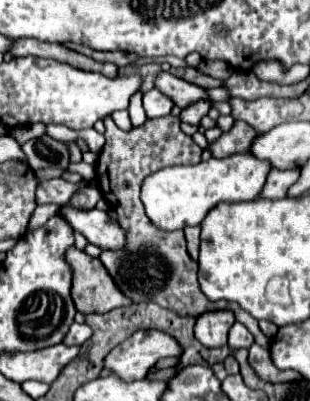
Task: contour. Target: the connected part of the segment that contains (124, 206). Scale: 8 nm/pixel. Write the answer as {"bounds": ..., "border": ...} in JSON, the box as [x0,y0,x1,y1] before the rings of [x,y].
{"bounds":[96,114,270,348],"border":[[[174,114],[148,118],[142,126],[136,126],[130,132],[120,130],[112,122],[112,118],[106,118],[104,124],[106,124],[106,132],[104,132],[106,144],[96,162],[96,180],[98,180],[98,188],[102,196],[116,210],[120,226],[128,232],[126,250],[122,252],[104,250],[100,254],[100,260],[106,266],[108,274],[114,278],[116,286],[120,286],[120,290],[134,302],[156,302],[158,306],[168,308],[182,316],[200,316],[206,310],[220,310],[220,308],[232,310],[236,320],[248,326],[255,343],[268,348],[270,340],[262,334],[258,321],[250,318],[250,314],[246,314],[238,304],[226,302],[226,300],[212,302],[202,294],[198,278],[196,278],[198,264],[186,252],[184,232],[180,230],[180,232],[166,234],[158,230],[148,220],[144,212],[144,204],[140,200],[140,188],[146,176],[166,166],[198,164],[202,148],[194,144],[194,140],[180,130],[180,118]]]}

